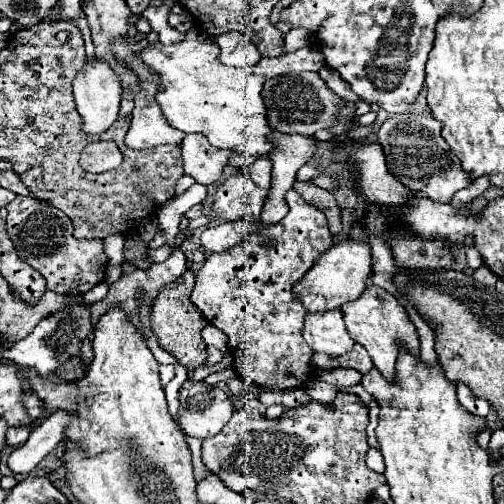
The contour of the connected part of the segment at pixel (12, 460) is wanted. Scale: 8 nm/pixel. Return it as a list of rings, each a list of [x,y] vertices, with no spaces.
[[[59,410],[43,420],[39,426],[31,430],[31,436],[25,444],[15,448],[9,456],[9,470],[13,474],[29,474],[49,452],[53,452],[65,436],[65,428],[69,424],[69,414]]]

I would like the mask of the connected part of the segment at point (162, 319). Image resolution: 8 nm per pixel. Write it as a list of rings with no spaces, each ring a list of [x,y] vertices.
[[[183,272],[183,276],[173,282],[163,286],[161,294],[157,296],[157,300],[153,302],[151,308],[151,330],[159,340],[159,346],[163,346],[165,352],[169,352],[171,356],[175,356],[175,360],[185,366],[185,368],[197,368],[201,364],[205,364],[207,358],[207,346],[201,338],[201,330],[207,326],[207,320],[203,318],[203,314],[193,306],[191,302],[191,290],[193,290],[193,272]]]

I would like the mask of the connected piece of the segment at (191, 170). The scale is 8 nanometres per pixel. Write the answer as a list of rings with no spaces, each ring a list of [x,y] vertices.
[[[189,134],[183,140],[181,150],[185,174],[203,186],[209,186],[221,178],[223,168],[231,156],[229,150],[215,150],[203,134]]]

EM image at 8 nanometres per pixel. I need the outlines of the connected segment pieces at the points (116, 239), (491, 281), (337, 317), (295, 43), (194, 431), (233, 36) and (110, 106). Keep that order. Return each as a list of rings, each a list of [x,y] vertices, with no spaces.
[[[113,234],[113,236],[107,236],[103,242],[105,242],[105,254],[109,258],[109,264],[113,264],[113,266],[123,264],[123,242],[125,242],[125,238],[121,234]]]
[[[487,266],[477,268],[475,274],[473,274],[473,278],[475,278],[477,282],[481,282],[483,286],[495,286],[495,282],[497,282],[497,276],[495,276]]]
[[[329,310],[327,314],[305,314],[303,338],[315,352],[325,352],[333,358],[349,352],[355,344],[345,330],[343,314],[339,310]]]
[[[291,28],[291,30],[285,34],[285,46],[287,46],[285,50],[287,50],[287,52],[295,52],[295,50],[299,50],[301,46],[307,44],[305,38],[307,38],[307,42],[309,42],[309,34],[307,34],[307,30]]]
[[[185,382],[179,390],[179,426],[187,436],[211,438],[223,430],[233,414],[227,392],[205,382]]]
[[[229,32],[229,34],[215,36],[213,42],[221,48],[219,58],[227,66],[245,68],[245,66],[255,66],[261,60],[261,54],[255,42],[241,32]]]
[[[99,58],[87,60],[85,66],[73,78],[73,98],[75,98],[77,112],[83,116],[85,134],[89,134],[89,136],[101,134],[109,126],[113,126],[113,122],[119,114],[119,100],[121,100],[119,78],[115,78],[115,72],[111,70],[111,66],[107,66],[107,62],[99,60]]]

